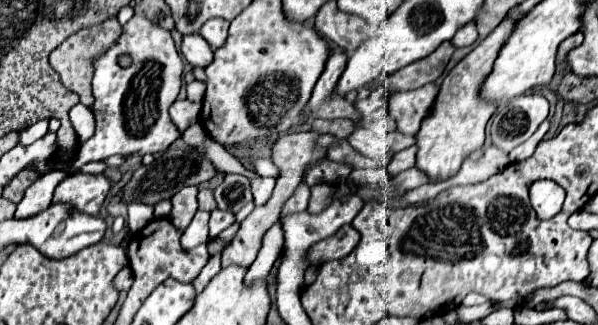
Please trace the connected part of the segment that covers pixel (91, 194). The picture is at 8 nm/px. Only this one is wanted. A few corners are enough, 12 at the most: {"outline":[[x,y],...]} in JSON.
{"outline":[[75,172],[55,188],[53,204],[65,202],[99,214],[111,180]]}

